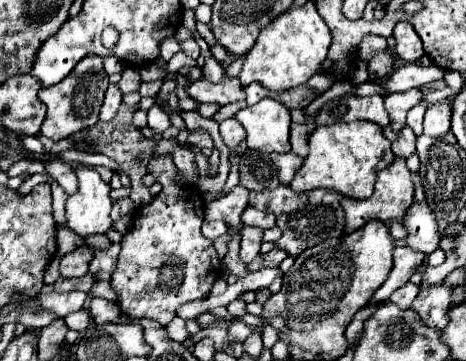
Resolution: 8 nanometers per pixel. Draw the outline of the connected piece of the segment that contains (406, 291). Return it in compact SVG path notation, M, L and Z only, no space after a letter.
M406 283L406 285L402 285L400 289L396 289L396 291L392 293L390 301L392 301L392 303L398 303L398 307L402 307L402 309L408 309L408 307L412 305L412 301L416 299L418 291L420 291L418 285L414 285L414 283Z

